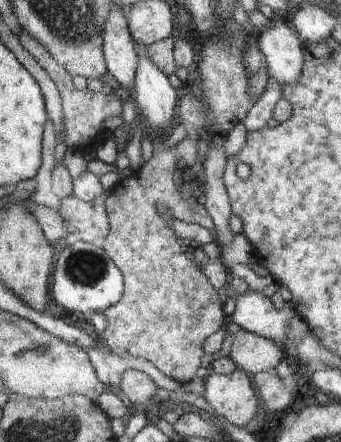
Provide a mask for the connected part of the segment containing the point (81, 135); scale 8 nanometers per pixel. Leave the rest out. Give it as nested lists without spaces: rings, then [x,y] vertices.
[[[21,29],[18,32],[17,38],[23,45],[23,48],[35,58],[39,66],[51,77],[51,80],[53,80],[60,92],[64,112],[64,134],[60,137],[60,150],[75,146],[83,155],[83,150],[79,144],[92,136],[95,136],[93,146],[96,150],[96,146],[109,136],[105,134],[105,130],[101,129],[101,124],[107,118],[111,118],[111,116],[122,116],[124,97],[114,92],[111,95],[106,95],[103,91],[100,93],[91,93],[89,89],[85,91],[78,90],[72,81],[72,76],[60,64],[57,64],[57,61],[49,54],[49,51],[40,42],[37,42],[37,39],[33,38],[33,35]]]

